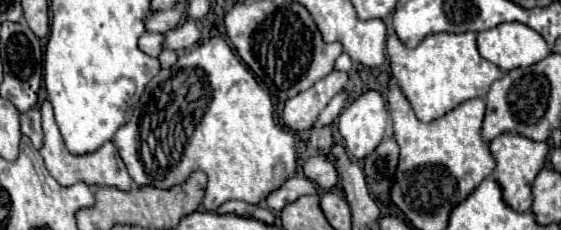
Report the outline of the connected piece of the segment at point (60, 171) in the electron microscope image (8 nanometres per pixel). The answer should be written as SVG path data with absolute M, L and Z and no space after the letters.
M43 102L41 106L41 116L43 116L43 132L45 132L45 144L41 148L41 156L45 160L45 166L49 170L49 174L61 184L61 186L73 186L75 182L83 182L91 188L95 186L115 186L117 190L131 190L133 188L133 180L123 164L123 160L117 154L117 148L113 146L113 142L105 142L97 152L93 154L83 154L83 156L73 156L65 144L63 138L59 134L59 128L55 124L53 118L53 108L49 102Z

